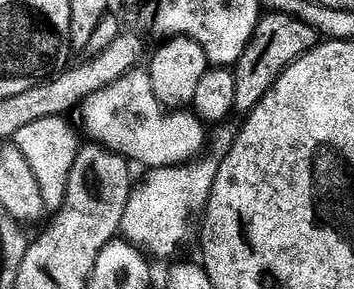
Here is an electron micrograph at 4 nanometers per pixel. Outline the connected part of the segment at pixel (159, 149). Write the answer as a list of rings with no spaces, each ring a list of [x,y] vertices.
[[[136,71],[134,73],[126,73],[118,81],[117,83],[113,83],[109,87],[102,89],[101,91],[95,93],[91,98],[87,101],[83,102],[81,106],[81,114],[83,113],[83,121],[87,124],[87,133],[92,142],[98,143],[100,146],[106,146],[111,150],[116,150],[119,153],[123,154],[129,162],[134,163],[136,166],[145,165],[148,170],[150,169],[157,169],[157,168],[165,168],[167,166],[172,165],[185,165],[190,162],[194,162],[196,158],[200,156],[203,152],[203,128],[205,128],[204,122],[200,120],[198,116],[194,112],[189,111],[189,113],[183,113],[187,111],[171,111],[175,113],[166,113],[163,110],[164,102],[160,99],[158,95],[153,91],[153,87],[151,86],[151,75],[150,72],[147,71]]]

